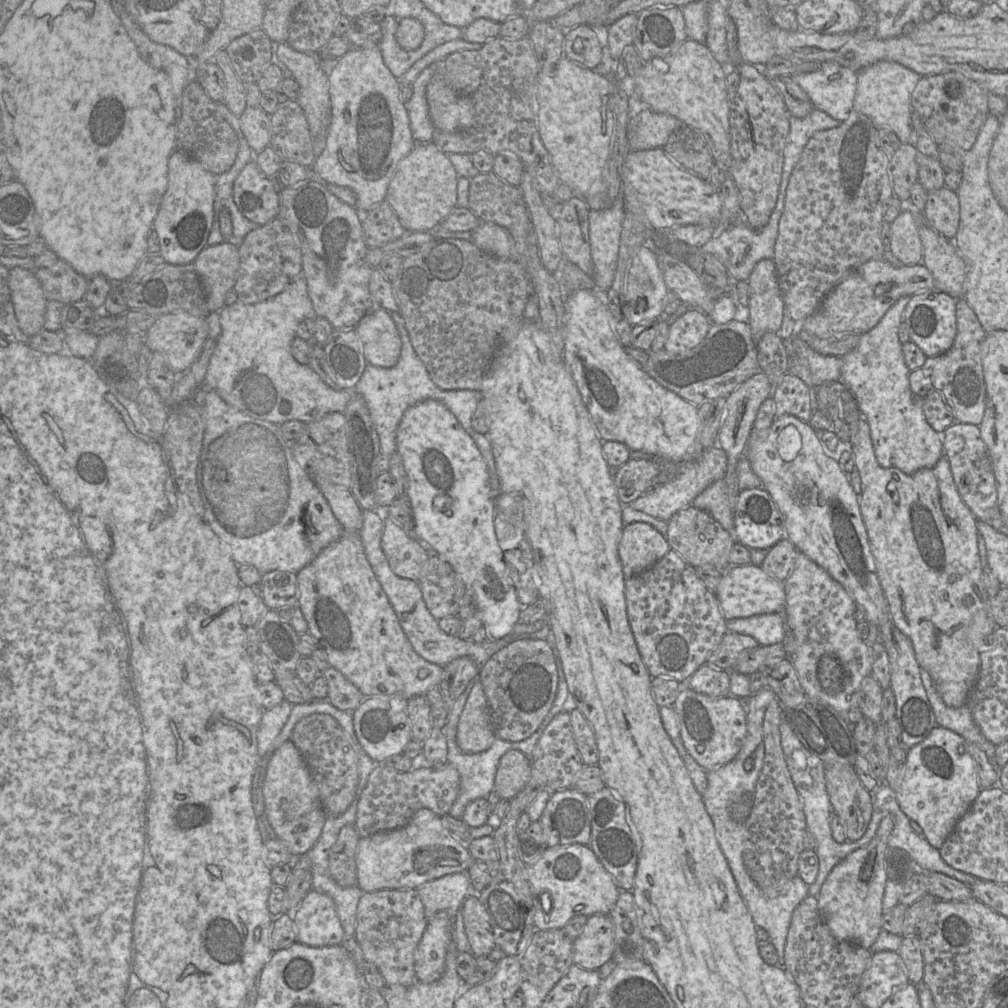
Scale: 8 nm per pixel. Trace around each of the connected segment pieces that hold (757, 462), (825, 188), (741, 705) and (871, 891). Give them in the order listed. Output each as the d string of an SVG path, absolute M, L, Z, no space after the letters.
M782 415L775 418L763 440L749 439L745 456L782 514L786 537L799 552L826 570L847 590L854 602L864 608L864 621L880 627L890 617L889 605L876 573L875 560L860 512L859 496L846 478L847 472L825 450L817 431L794 415Z
M852 110L849 117L835 128L816 132L805 145L801 157L794 167L786 190L784 209L779 220L778 236L774 247L776 275L778 278L784 306L791 318L800 323L815 313L826 295L845 277L869 260L884 259L884 245L880 239L880 226L884 221L887 200L894 195L889 173L890 154L879 147L878 130L872 120L862 113Z
M682 685L672 705L680 723L680 736L685 749L706 771L715 770L735 758L747 732L745 702L732 695L713 698Z
M886 814L876 831L874 838L864 848L847 855L833 867L817 895L818 908L833 936L840 941L857 944L870 948L882 930L882 900L887 881L888 837L894 827L894 816Z

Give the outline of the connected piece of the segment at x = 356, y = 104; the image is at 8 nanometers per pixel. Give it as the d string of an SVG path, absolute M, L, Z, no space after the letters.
M379 45L371 48L351 48L339 58L328 80L331 122L325 148L311 166L312 177L351 189L357 196L355 209L363 215L385 200L389 183L398 164L415 146L408 112L400 101L399 80L385 65Z

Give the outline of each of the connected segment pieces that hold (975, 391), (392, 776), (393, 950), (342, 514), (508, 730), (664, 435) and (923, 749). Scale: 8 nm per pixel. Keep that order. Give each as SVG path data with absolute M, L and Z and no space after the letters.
M963 297L956 301L956 322L957 332L951 348L943 354L927 357L921 368L930 376L933 388L943 396L955 421L979 426L986 406L982 356L987 333Z
M377 763L360 796L354 825L362 838L380 831L404 827L421 808L427 808L438 816L443 816L449 814L459 791L460 775L449 763L442 766L418 763L407 772Z
M381 889L366 892L360 898L354 939L360 945L365 961L378 968L386 985L409 987L418 982L414 952L426 926L425 909L417 889Z
M314 474L313 481L340 523L342 535L297 572L298 607L308 623L308 632L317 639L319 647L325 650L330 666L341 672L365 697L397 693L407 698L426 695L431 688L439 686L444 667L418 655L400 626L398 617L364 551L360 538L363 525L362 508L350 489L333 484L322 474Z
M517 639L496 652L480 669L479 678L488 701L497 737L518 742L530 737L548 714L558 690L555 658L543 639Z
M577 290L566 297L565 312L563 360L601 440L622 442L630 450L663 456L673 461L689 460L701 454L699 435L703 422L698 415L698 406L659 384L625 352L602 295L594 290Z
M936 726L919 744L907 751L904 777L896 791L901 810L923 829L925 839L940 849L956 823L982 789L977 768L965 749L966 740L947 728Z

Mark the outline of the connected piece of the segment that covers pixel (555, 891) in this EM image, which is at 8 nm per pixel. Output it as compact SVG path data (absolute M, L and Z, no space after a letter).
M569 844L547 847L540 858L527 866L533 899L536 930L562 929L575 916L608 914L620 889L589 845Z

